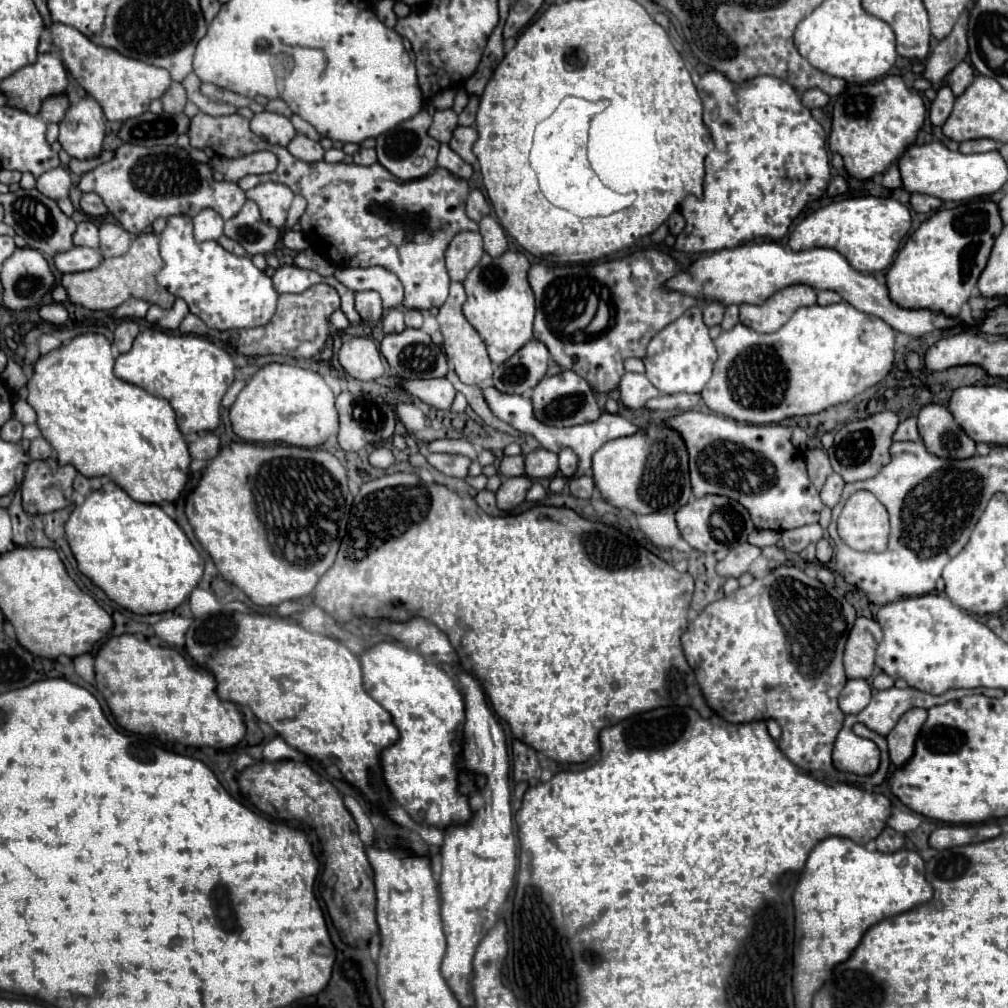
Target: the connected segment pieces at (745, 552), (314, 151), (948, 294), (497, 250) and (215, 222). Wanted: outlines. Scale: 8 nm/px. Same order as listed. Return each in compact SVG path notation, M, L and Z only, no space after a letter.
M741 544L737 548L733 548L719 564L717 564L717 574L729 578L735 576L739 578L741 574L745 574L751 566L753 560L757 560L761 556L761 548L751 546L751 544Z
M297 134L291 140L291 144L287 146L287 150L293 156L297 156L299 160L305 160L305 162L319 162L319 160L323 160L323 154L325 154L325 150L319 142L313 142L303 134Z
M973 198L949 210L937 210L913 232L893 260L887 272L891 300L901 304L901 308L929 308L931 312L945 312L945 316L955 318L961 306L973 296L977 278L1001 230L999 208L985 198Z
M483 216L479 222L479 232L483 236L485 252L489 256L501 256L507 250L507 238L501 224L493 216Z
M213 208L201 210L193 218L195 226L195 240L197 242L207 242L207 240L217 240L223 234L223 218L213 212Z

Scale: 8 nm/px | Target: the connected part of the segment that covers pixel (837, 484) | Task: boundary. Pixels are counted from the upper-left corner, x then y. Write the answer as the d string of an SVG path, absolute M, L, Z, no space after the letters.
M831 474L829 480L825 482L823 490L821 490L821 500L823 500L829 508L833 508L833 506L839 502L839 498L841 498L843 486L845 486L845 480L841 480L841 476L837 476L837 474Z

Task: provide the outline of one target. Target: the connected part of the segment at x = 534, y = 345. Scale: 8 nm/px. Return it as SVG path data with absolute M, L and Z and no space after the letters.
M529 340L507 362L495 366L493 384L507 394L525 394L535 388L549 366L549 350L539 340Z

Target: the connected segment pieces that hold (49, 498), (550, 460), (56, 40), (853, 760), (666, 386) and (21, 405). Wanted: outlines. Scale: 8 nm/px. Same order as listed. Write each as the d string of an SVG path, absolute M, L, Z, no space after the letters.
M31 460L21 486L25 512L45 514L69 506L75 474L73 466L59 466L55 460Z
M537 448L531 454L525 456L525 474L529 478L541 478L541 480L551 480L559 472L557 466L557 454L549 452L545 448Z
M51 24L51 40L59 48L61 60L71 72L71 76L87 90L91 98L101 104L107 120L111 122L125 122L133 116L141 116L149 110L149 104L153 100L165 94L171 84L171 76L165 68L157 68L147 62L121 56L111 48L97 46L71 26Z
M847 716L833 750L835 768L853 774L873 774L879 766L879 748L871 740L855 736L851 726L853 724Z
M693 306L681 318L677 318L673 324L665 326L657 336L651 338L643 364L647 368L645 376L661 394L699 394L711 378L715 360L717 350L701 318L701 308Z
M19 398L17 404L13 406L13 414L15 414L15 418L17 418L23 426L35 422L35 410L33 410L23 398Z

